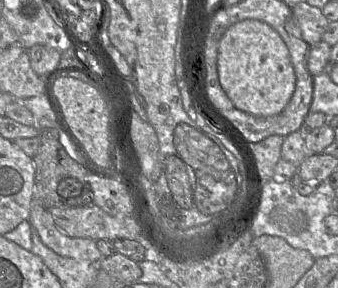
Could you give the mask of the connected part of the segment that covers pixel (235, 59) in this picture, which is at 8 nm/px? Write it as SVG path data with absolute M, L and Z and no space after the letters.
M245 19L227 29L219 42L219 83L234 107L258 117L279 114L295 90L295 72L286 44L267 23Z

